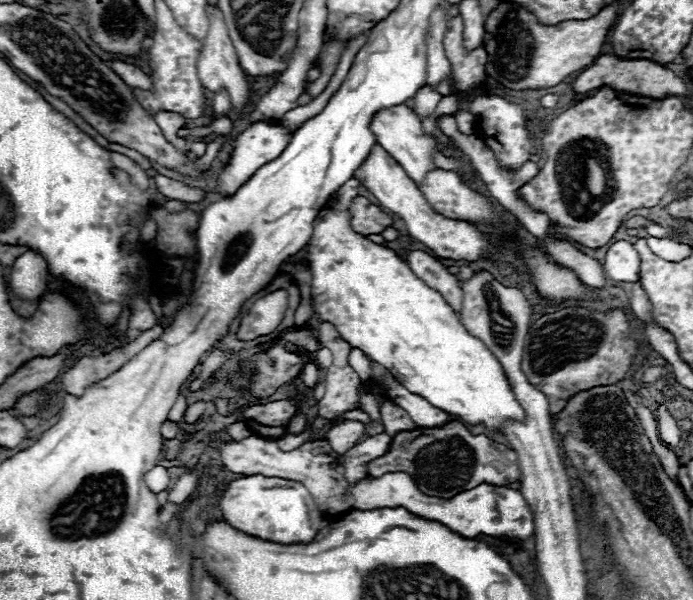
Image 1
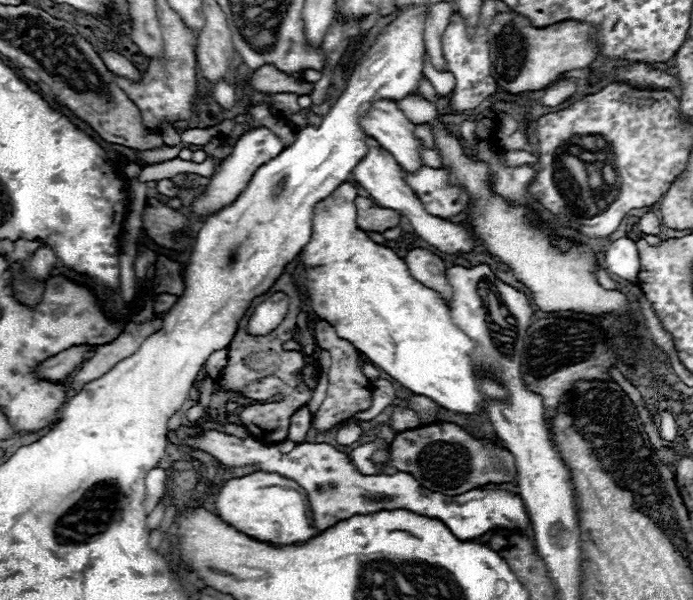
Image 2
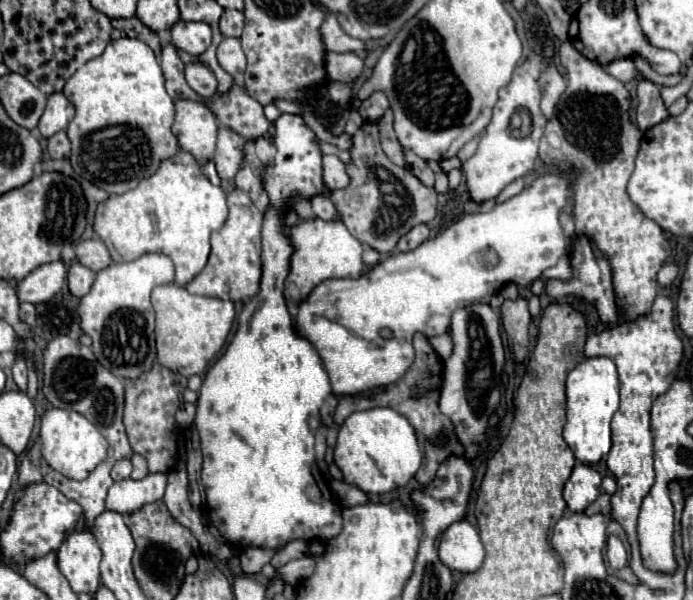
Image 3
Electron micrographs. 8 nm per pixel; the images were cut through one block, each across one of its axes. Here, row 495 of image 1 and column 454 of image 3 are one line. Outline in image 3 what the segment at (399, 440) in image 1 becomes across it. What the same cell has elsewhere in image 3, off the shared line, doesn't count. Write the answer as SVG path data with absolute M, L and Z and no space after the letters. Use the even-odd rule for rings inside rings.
M414 334L414 350L416 350L416 360L412 364L412 370L408 370L408 374L404 374L404 378L400 378L400 382L394 382L392 386L386 386L380 392L372 392L372 394L364 394L360 396L342 396L338 400L336 412L334 412L334 422L340 426L344 422L344 418L348 418L348 414L356 412L356 410L370 410L376 406L386 406L396 410L398 414L402 414L404 418L408 418L408 422L412 424L412 428L416 430L416 438L418 438L418 446L422 450L422 466L416 472L416 480L426 486L434 480L436 470L440 468L442 462L446 462L450 456L464 456L464 446L458 440L456 428L452 424L452 420L444 414L440 414L438 410L438 398L440 398L440 388L442 388L442 372L444 372L444 364L438 358L438 354L434 352L434 348L430 346L428 338L424 334Z

